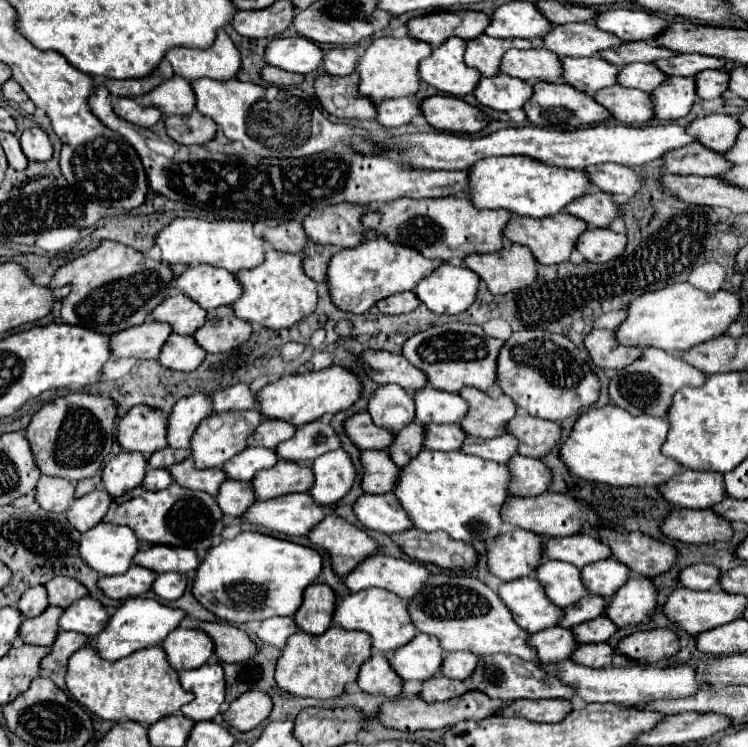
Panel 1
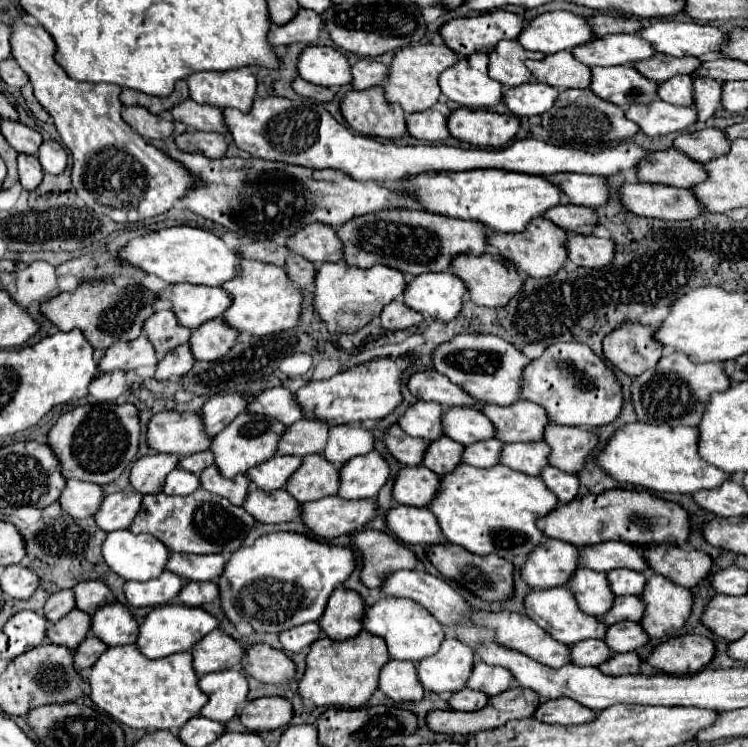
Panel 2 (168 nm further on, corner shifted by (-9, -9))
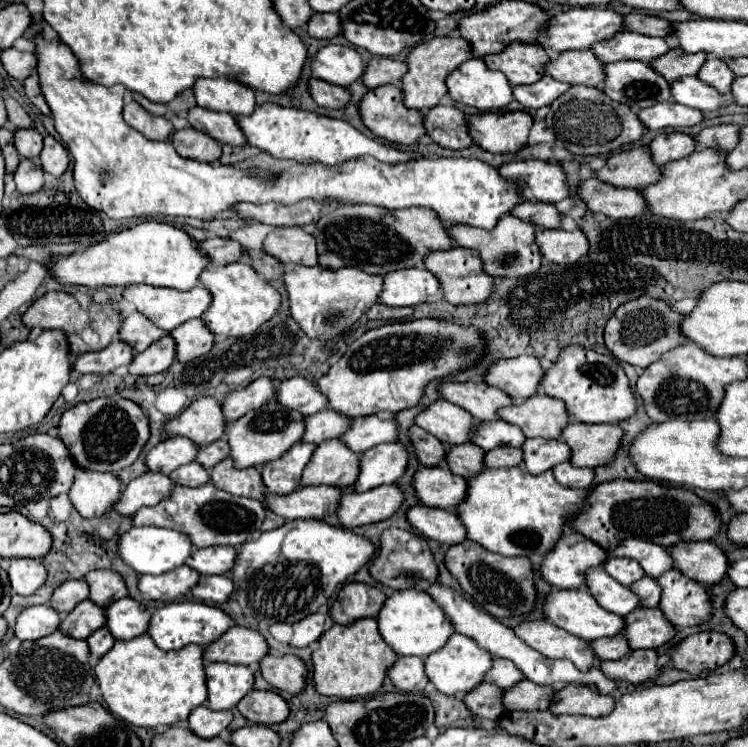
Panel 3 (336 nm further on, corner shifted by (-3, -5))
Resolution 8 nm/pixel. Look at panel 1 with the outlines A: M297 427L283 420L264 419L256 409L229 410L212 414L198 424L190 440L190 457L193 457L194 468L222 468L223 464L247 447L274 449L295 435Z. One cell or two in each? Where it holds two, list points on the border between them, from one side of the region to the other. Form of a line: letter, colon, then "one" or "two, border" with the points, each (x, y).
A: two, border (263, 418), (248, 436), (246, 440), (247, 446)

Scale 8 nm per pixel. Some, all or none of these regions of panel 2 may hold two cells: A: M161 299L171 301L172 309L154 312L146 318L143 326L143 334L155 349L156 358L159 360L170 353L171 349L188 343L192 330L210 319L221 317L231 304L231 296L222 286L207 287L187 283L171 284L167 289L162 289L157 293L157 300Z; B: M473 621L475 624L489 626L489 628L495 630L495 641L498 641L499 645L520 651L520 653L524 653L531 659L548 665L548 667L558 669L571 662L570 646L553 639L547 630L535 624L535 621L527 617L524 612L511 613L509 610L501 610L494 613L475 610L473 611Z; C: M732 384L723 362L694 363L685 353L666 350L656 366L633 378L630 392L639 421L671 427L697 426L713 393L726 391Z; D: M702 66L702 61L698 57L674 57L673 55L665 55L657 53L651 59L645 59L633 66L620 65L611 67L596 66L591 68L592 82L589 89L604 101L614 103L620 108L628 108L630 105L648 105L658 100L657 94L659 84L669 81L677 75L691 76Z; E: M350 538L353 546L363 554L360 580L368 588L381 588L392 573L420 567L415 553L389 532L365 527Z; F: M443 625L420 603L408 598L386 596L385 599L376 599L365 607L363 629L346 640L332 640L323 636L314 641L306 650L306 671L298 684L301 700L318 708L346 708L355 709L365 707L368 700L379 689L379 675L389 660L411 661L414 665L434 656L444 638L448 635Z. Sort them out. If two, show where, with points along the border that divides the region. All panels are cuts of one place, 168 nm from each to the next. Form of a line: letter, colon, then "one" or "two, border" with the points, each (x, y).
A: two, border (170, 311), (181, 326), (186, 326), (191, 330)
B: one
C: one
D: two, border (633, 65), (645, 76), (658, 84)
E: one
F: two, border (363, 627), (366, 631), (372, 632), (381, 638), (385, 643), (390, 659)

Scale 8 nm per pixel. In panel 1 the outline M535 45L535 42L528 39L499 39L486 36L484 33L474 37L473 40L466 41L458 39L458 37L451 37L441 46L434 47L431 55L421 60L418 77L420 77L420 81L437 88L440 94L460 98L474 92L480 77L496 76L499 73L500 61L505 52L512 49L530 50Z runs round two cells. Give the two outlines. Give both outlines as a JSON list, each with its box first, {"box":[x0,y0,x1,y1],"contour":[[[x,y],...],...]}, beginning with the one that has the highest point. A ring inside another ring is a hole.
[{"box":[464,33,536,77],"contour":[[[482,33],[473,40],[466,40],[464,61],[475,68],[482,76],[491,77],[499,73],[499,65],[505,52],[512,49],[530,50],[536,44],[523,38],[499,39]]]},{"box":[418,37,482,98],"contour":[[[458,37],[448,38],[441,46],[434,47],[431,55],[421,60],[419,64],[418,77],[420,77],[420,81],[434,86],[442,95],[453,95],[460,98],[473,93],[482,74],[465,64],[465,47],[466,41],[458,39]]]}]

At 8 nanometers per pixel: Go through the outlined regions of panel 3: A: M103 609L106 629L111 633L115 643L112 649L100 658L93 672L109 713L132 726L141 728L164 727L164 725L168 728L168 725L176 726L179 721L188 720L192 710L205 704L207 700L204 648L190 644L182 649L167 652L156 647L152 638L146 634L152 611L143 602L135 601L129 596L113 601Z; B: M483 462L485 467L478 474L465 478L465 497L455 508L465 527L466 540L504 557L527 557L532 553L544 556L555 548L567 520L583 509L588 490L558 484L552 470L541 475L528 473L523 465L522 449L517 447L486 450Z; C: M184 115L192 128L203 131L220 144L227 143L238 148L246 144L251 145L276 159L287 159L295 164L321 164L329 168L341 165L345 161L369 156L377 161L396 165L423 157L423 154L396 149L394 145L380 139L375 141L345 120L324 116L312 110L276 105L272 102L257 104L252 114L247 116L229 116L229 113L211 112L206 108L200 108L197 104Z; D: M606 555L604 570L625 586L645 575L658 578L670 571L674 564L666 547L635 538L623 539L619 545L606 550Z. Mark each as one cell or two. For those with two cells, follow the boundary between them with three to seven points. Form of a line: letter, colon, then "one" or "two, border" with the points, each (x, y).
A: two, border (145, 634), (142, 633), (125, 640), (115, 640)
B: two, border (522, 464), (515, 464), (512, 467), (485, 466)
C: two, border (235, 116), (235, 122), (247, 143)
D: two, border (607, 558), (612, 556), (632, 558), (645, 574)

